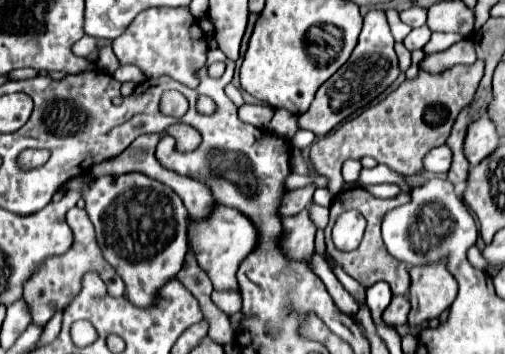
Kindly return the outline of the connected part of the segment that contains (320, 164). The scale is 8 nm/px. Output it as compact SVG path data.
M483 60L469 66L453 66L441 74L419 70L417 78L405 80L385 100L367 106L339 128L319 138L319 142L313 142L309 150L313 172L329 180L329 190L343 190L341 166L349 158L359 160L363 156L371 156L377 164L385 164L407 176L423 172L423 154L445 144L447 134L451 132L451 122L455 122L455 114L459 114L459 110L473 100L473 94L483 78L483 70Z

